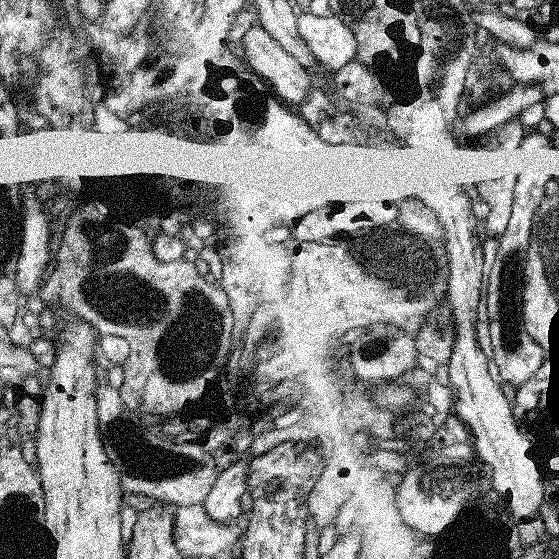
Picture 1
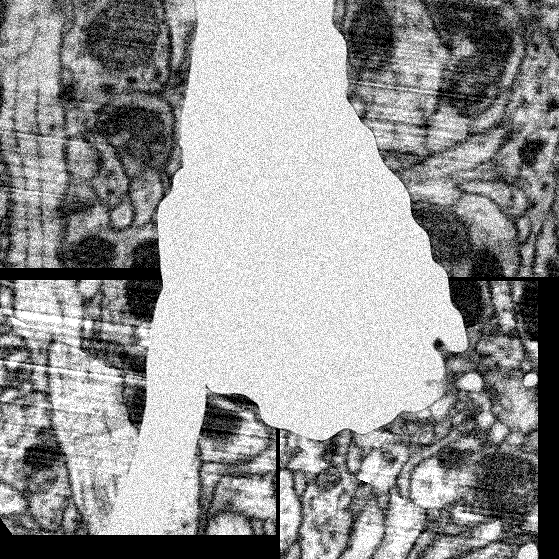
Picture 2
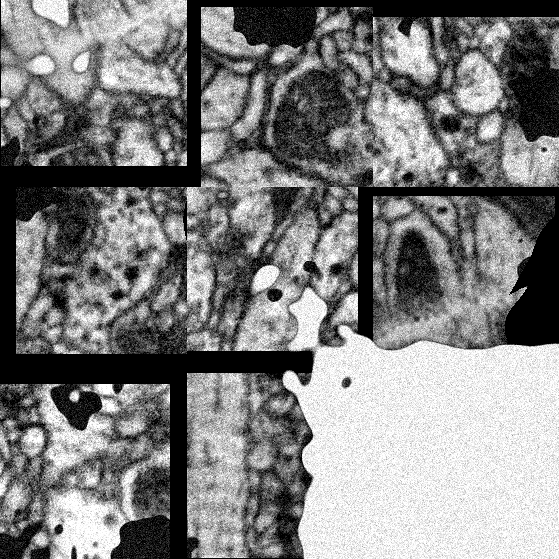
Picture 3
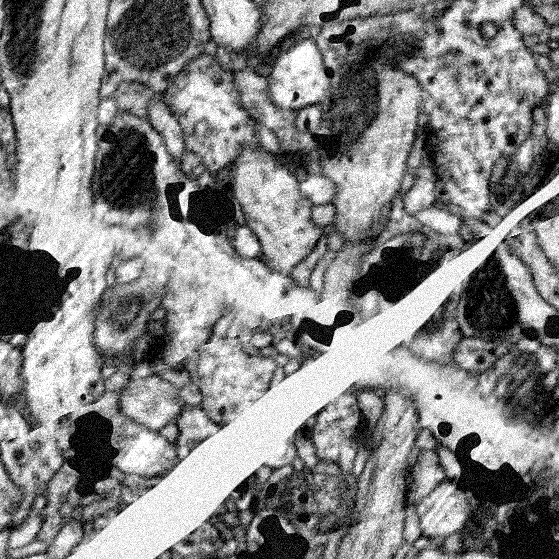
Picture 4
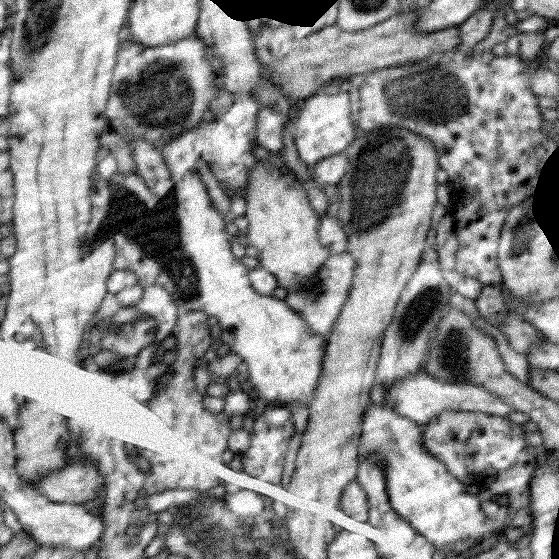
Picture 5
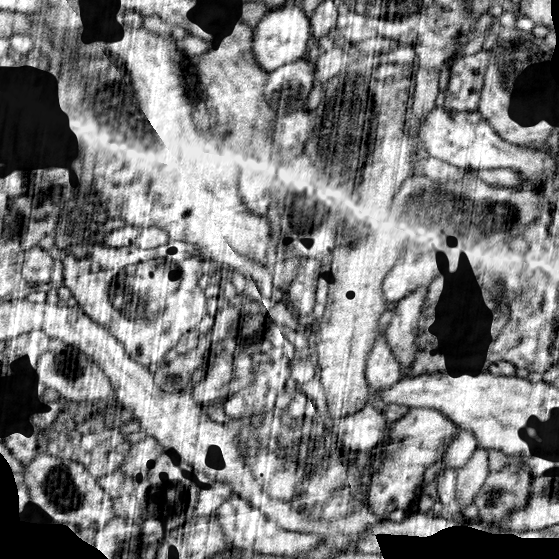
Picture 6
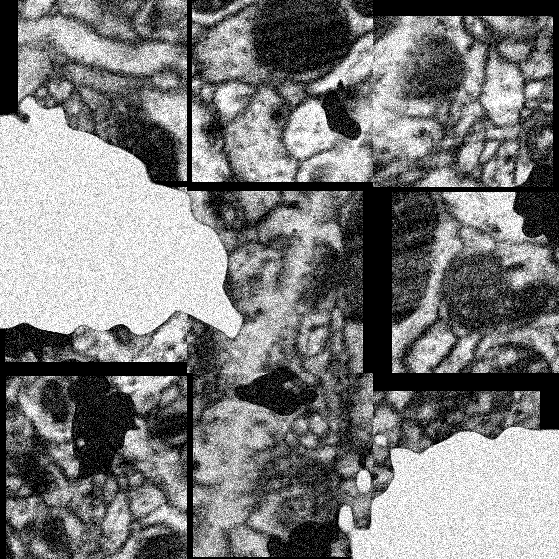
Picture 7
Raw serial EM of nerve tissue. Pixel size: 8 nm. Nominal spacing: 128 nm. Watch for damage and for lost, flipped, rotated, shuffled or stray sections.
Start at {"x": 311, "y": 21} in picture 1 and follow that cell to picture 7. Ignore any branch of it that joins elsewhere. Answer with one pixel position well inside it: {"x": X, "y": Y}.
{"x": 318, "y": 125}

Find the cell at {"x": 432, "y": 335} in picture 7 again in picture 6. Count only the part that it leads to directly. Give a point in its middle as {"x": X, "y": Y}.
{"x": 413, "y": 271}

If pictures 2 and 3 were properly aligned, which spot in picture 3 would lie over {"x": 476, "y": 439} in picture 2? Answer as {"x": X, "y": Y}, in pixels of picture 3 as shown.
{"x": 275, "y": 63}

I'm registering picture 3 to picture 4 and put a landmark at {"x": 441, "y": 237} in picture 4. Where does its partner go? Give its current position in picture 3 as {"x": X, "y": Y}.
{"x": 413, "y": 228}

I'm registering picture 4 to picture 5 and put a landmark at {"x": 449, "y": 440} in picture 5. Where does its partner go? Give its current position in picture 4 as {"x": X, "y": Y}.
{"x": 491, "y": 381}

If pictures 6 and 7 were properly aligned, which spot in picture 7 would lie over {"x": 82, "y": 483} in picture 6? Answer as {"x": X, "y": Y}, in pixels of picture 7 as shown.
{"x": 75, "y": 532}

